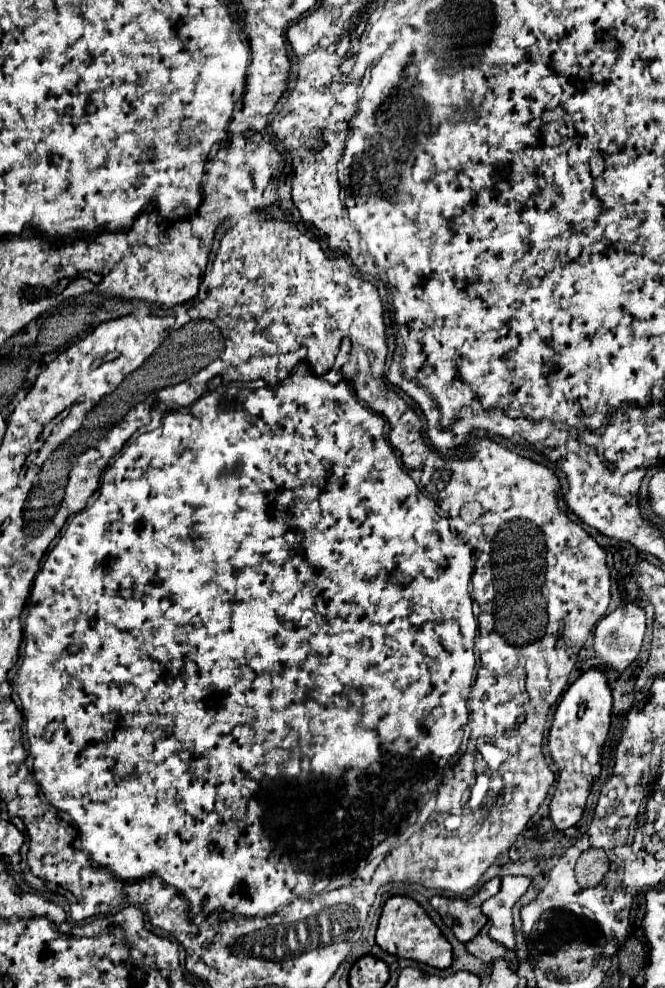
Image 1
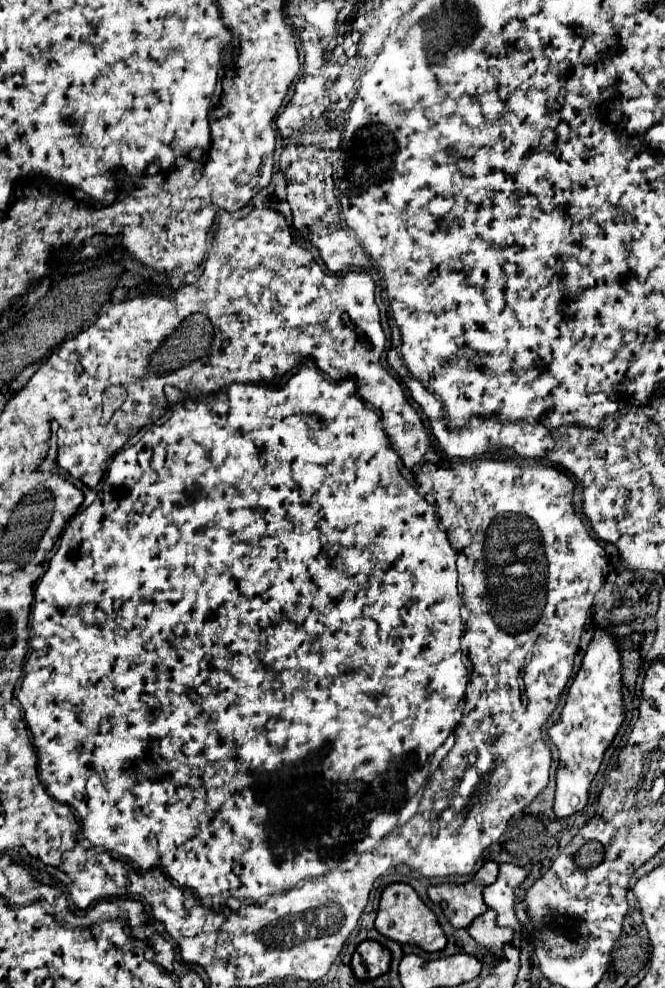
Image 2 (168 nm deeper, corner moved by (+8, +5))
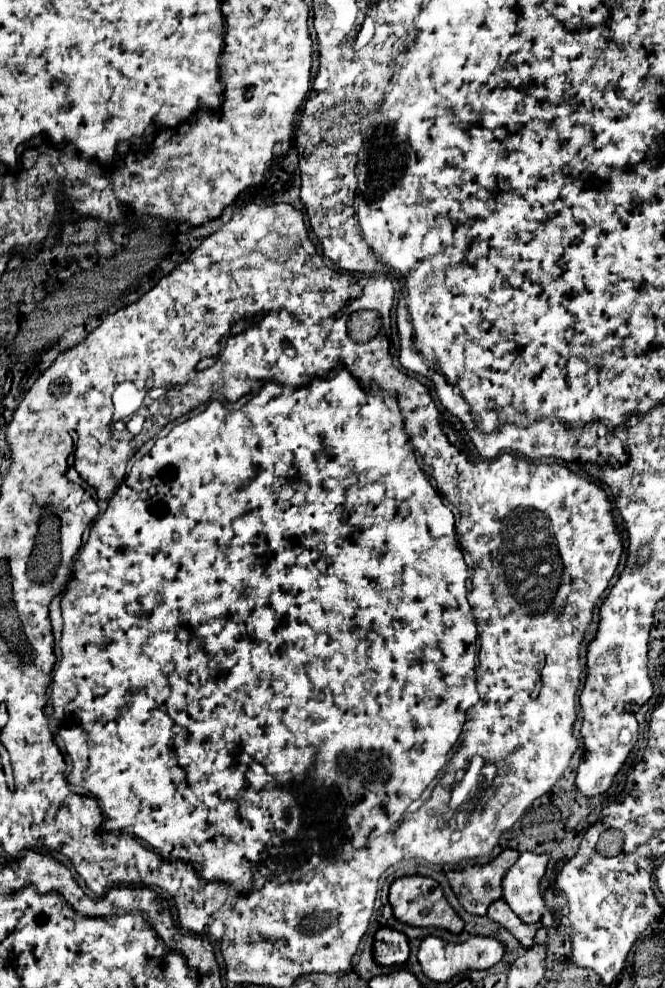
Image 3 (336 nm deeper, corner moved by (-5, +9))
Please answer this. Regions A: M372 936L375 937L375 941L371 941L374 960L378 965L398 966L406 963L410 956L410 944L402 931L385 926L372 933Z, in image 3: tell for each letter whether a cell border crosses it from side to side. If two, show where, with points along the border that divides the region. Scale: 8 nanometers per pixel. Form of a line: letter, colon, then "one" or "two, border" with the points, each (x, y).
A: one

